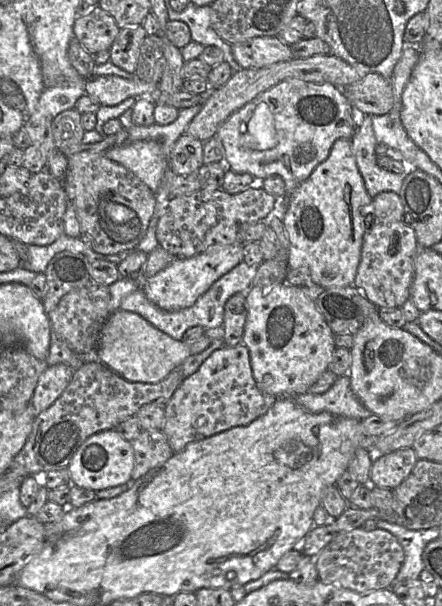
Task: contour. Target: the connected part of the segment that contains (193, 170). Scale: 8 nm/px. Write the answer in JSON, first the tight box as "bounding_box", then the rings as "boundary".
{"bounding_box":[170,134,204,176],"boundary":[[[186,134],[175,143],[170,154],[170,169],[177,176],[196,174],[204,165],[204,143]]]}

